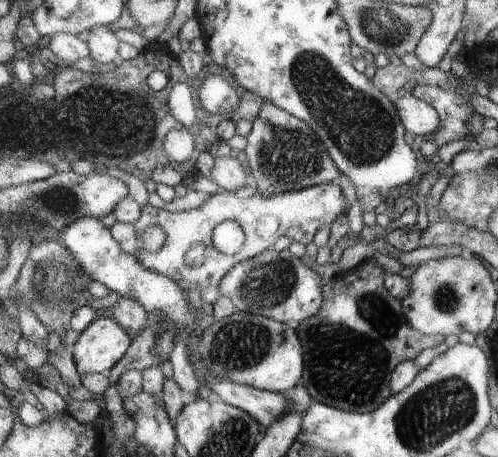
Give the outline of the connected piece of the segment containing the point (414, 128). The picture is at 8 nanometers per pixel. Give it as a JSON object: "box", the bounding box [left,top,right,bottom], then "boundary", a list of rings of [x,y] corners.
{"box":[395,92,441,138],"boundary":[[[406,92],[395,102],[395,105],[410,138],[418,134],[428,135],[440,126],[441,118],[434,106],[416,98],[413,92]]]}

